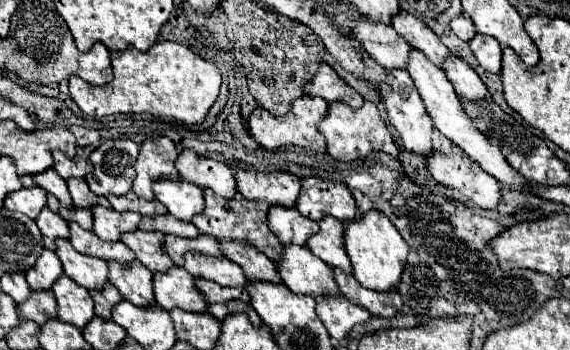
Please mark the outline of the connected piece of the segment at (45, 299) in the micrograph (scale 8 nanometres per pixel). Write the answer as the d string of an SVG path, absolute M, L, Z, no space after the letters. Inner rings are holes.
M32 292L32 296L26 302L18 304L18 316L22 320L32 320L38 326L42 326L48 320L58 318L56 298L52 296L52 292Z

